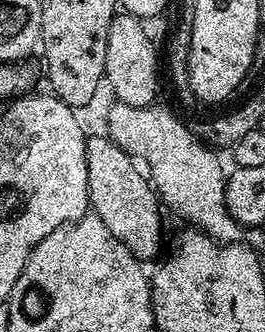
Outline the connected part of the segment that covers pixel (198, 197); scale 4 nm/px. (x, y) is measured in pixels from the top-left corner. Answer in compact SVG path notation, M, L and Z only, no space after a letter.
M113 103L113 108L108 112L107 135L111 136L113 142L122 146L134 158L144 159L143 167L156 195L162 201L165 209L173 208L184 220L189 220L189 225L195 226L199 231L211 236L222 244L239 244L245 239L246 229L244 225L236 223L236 220L228 212L224 201L224 182L226 179L226 168L220 165L220 160L215 151L203 140L199 140L195 131L188 128L168 108L149 106L139 108L122 103Z

